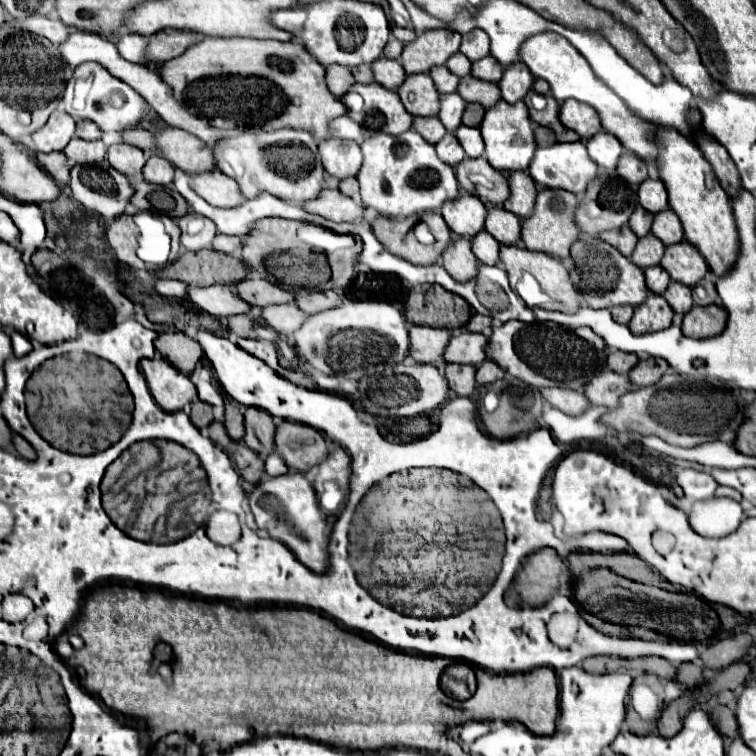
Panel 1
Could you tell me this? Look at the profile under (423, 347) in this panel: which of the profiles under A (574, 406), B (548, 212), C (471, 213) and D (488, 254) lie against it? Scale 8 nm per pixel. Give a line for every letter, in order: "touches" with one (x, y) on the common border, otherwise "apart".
A: apart
B: apart
C: apart
D: apart

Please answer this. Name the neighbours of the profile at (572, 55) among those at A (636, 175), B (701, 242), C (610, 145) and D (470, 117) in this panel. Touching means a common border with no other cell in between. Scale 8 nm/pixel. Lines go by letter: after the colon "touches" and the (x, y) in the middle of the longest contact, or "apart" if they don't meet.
A: touches (636, 154)
B: touches (653, 142)
C: touches (615, 137)
D: apart

